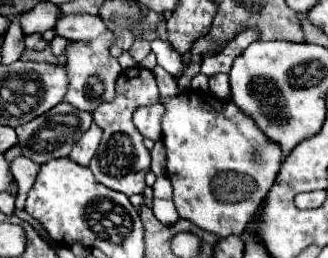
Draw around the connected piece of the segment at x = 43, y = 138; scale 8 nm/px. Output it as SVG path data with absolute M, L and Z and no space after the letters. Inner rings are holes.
M61 102L55 108L51 108L47 114L41 114L37 118L33 118L31 122L17 126L17 136L19 136L19 146L23 150L23 156L31 158L37 164L43 164L51 158L63 158L69 156L75 142L83 136L83 132L91 126L93 116L81 110L75 110L71 104Z

